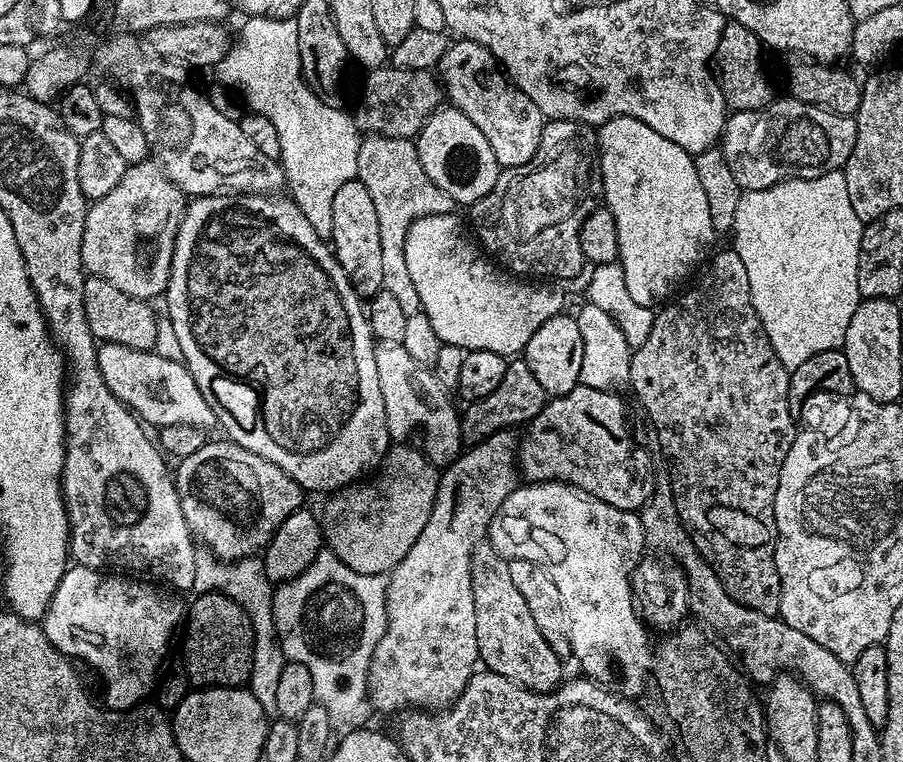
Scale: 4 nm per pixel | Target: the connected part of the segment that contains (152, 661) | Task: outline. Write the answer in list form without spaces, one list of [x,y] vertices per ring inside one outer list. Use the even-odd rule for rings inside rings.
[[[76,564],[64,573],[52,594],[48,608],[44,611],[42,627],[46,638],[50,638],[50,642],[58,651],[63,652],[65,657],[77,656],[78,659],[96,667],[97,674],[104,679],[103,703],[109,709],[135,709],[147,692],[149,695],[160,666],[169,655],[168,643],[172,640],[172,631],[175,628],[177,631],[182,624],[182,604],[180,608],[179,602],[171,596],[173,593],[163,590],[168,591],[140,578],[109,574],[99,568],[87,568]]]

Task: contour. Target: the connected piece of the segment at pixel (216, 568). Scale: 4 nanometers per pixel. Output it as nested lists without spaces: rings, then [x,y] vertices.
[[[212,553],[200,554],[196,557],[196,578],[201,589],[221,592],[242,606],[244,613],[251,620],[251,672],[256,672],[256,688],[248,689],[252,693],[255,690],[274,690],[274,693],[276,693],[278,691],[279,675],[282,674],[282,666],[287,663],[287,660],[284,657],[284,651],[281,648],[281,642],[277,636],[276,623],[273,620],[273,594],[275,589],[273,583],[264,572],[263,561],[256,556],[244,557],[241,560],[220,561]]]

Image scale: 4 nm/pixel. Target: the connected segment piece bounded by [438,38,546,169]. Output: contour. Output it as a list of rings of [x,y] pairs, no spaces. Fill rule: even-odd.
[[[456,38],[449,43],[448,52],[442,54],[438,76],[447,103],[462,110],[462,114],[486,134],[486,142],[490,142],[490,150],[494,150],[494,158],[498,158],[501,169],[523,168],[535,161],[546,118],[542,110],[538,110],[538,106],[534,106],[534,102],[530,102],[530,98],[526,98],[526,94],[497,68],[486,46]]]

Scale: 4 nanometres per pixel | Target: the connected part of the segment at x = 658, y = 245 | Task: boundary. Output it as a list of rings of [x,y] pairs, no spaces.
[[[615,116],[599,125],[598,147],[598,176],[600,172],[604,183],[603,203],[610,214],[614,214],[618,226],[618,263],[626,274],[626,290],[630,290],[638,306],[655,309],[677,291],[675,288],[691,274],[692,267],[709,255],[708,247],[718,236],[710,222],[710,205],[706,203],[693,153],[682,150],[682,146],[674,146],[670,138],[662,138],[658,130],[650,130],[646,122],[633,116]]]

